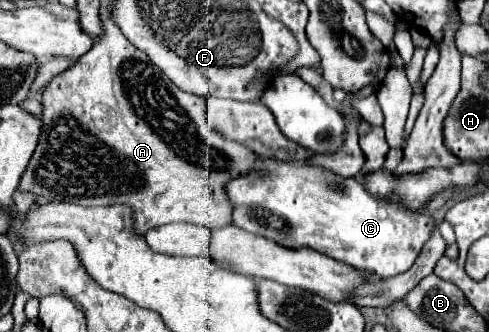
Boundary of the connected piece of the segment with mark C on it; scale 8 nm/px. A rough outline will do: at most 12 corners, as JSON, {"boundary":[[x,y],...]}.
{"boundary":[[264,161],[228,185],[234,223],[386,279],[430,215],[356,179]]}

